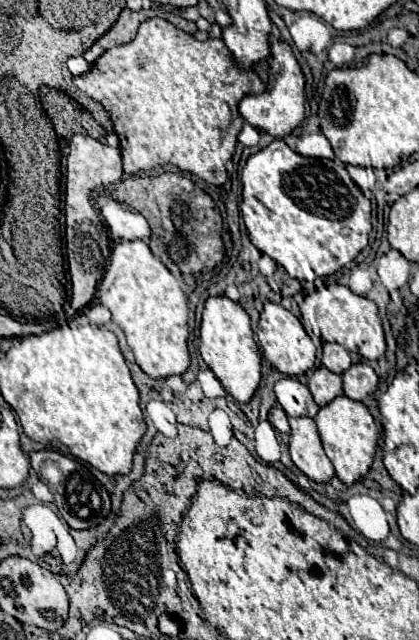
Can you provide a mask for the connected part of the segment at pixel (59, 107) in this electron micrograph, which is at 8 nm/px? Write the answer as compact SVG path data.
M42 88L40 102L46 114L52 118L54 130L62 146L68 144L74 134L90 134L92 138L104 138L106 130L92 118L92 114L56 88Z

